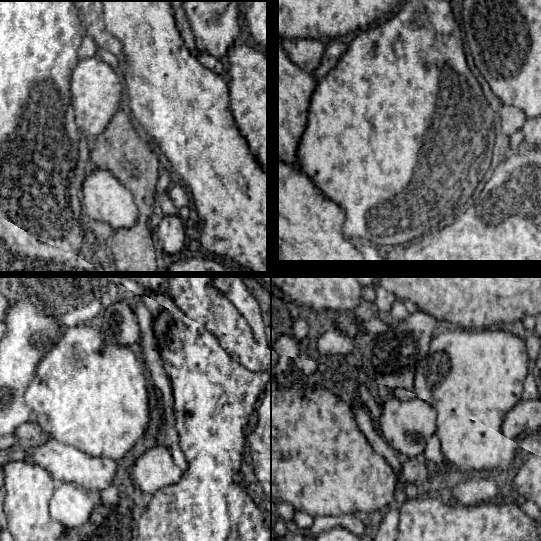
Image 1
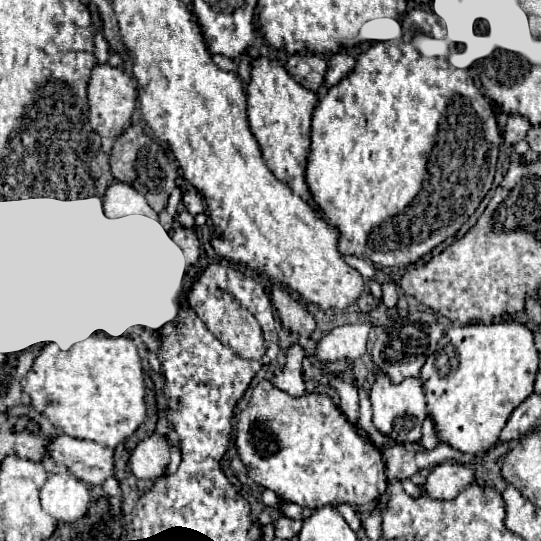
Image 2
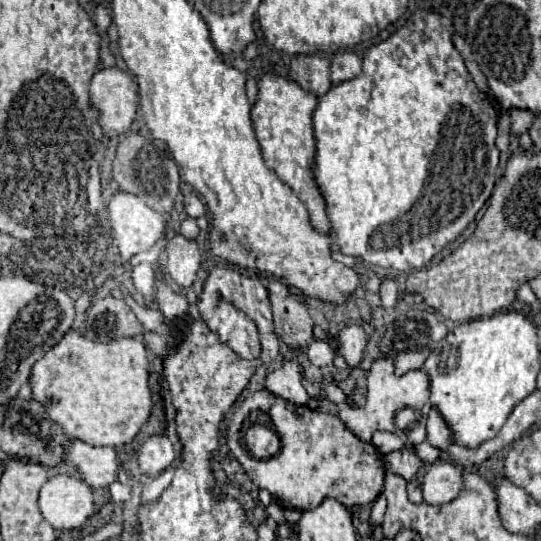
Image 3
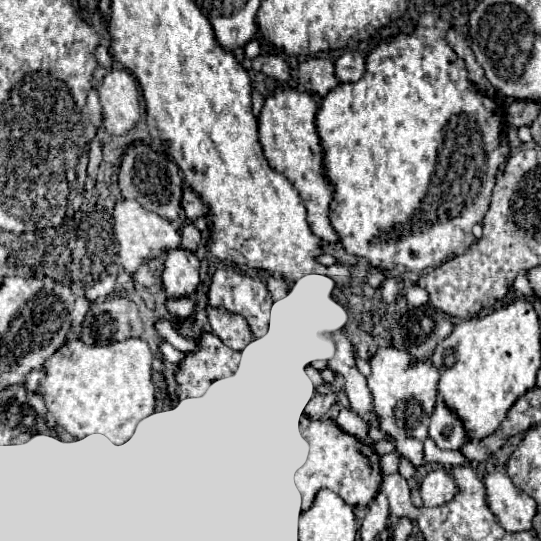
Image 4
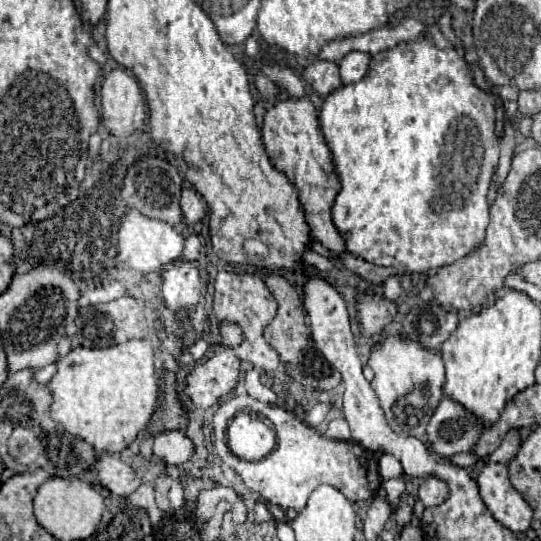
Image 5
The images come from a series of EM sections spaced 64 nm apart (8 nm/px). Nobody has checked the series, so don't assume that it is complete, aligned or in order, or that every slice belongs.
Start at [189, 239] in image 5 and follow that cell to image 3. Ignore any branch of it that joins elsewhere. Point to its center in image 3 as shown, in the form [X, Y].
[189, 228]

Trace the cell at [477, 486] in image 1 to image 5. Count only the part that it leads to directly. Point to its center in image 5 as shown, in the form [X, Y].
[433, 491]

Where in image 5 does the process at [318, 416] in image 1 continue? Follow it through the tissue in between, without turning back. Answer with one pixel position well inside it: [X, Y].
[305, 458]

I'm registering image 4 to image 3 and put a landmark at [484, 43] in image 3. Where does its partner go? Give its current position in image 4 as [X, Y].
[484, 43]

